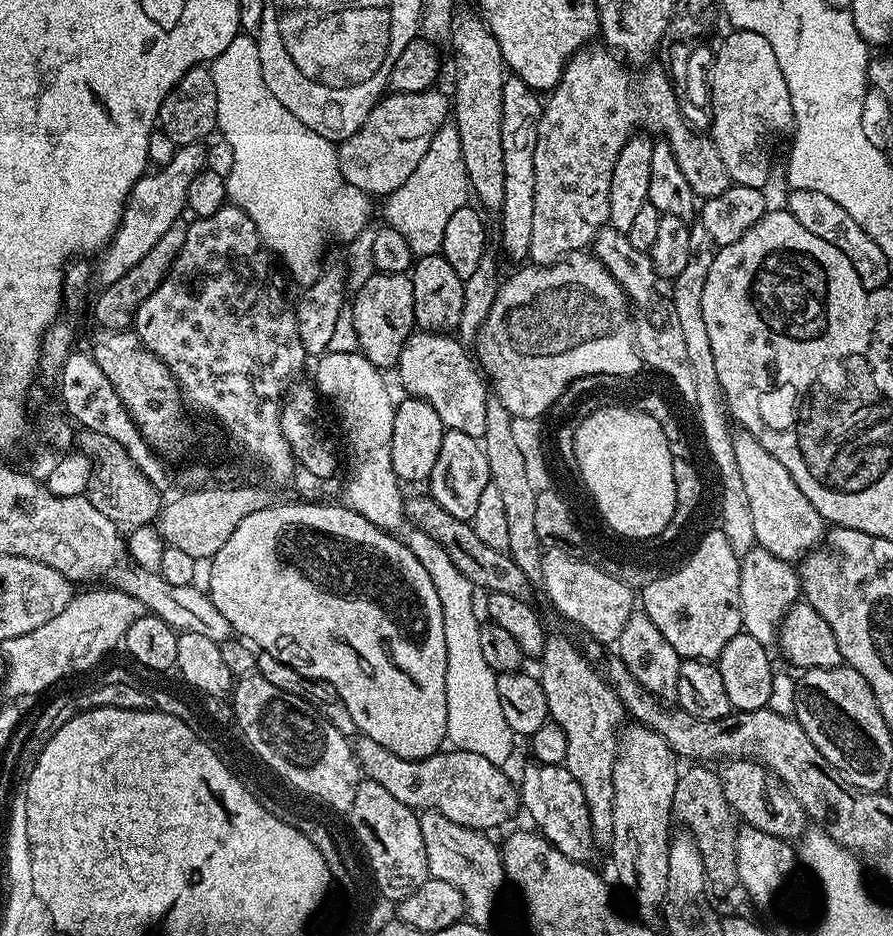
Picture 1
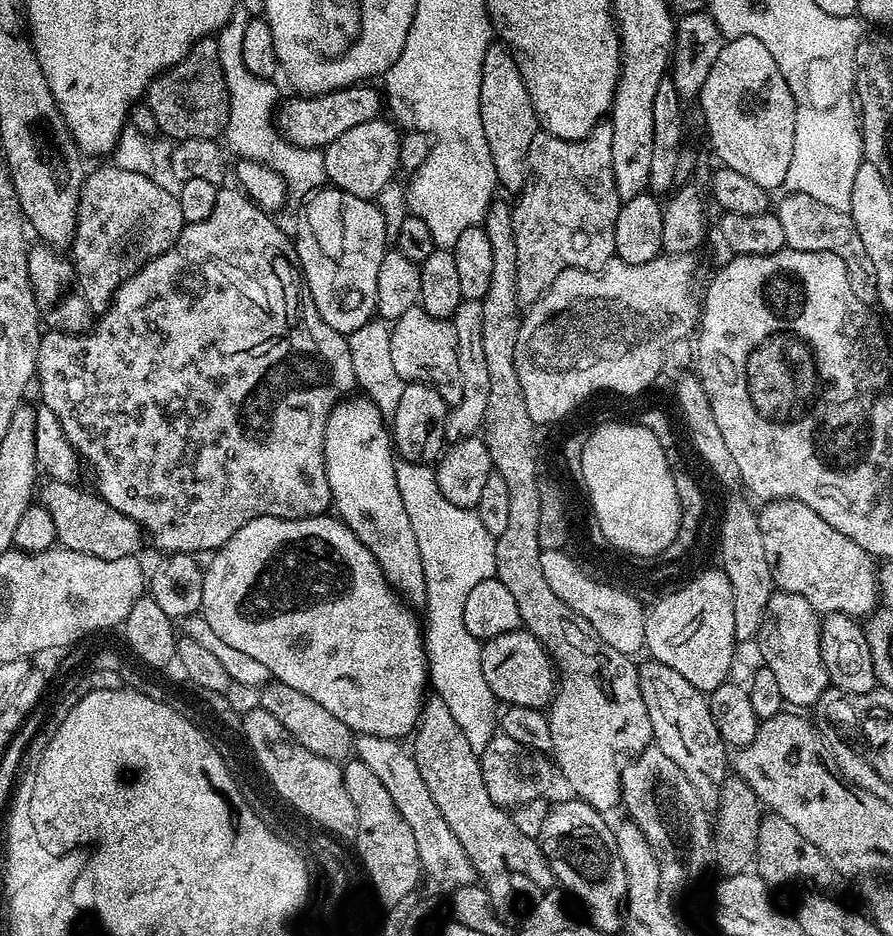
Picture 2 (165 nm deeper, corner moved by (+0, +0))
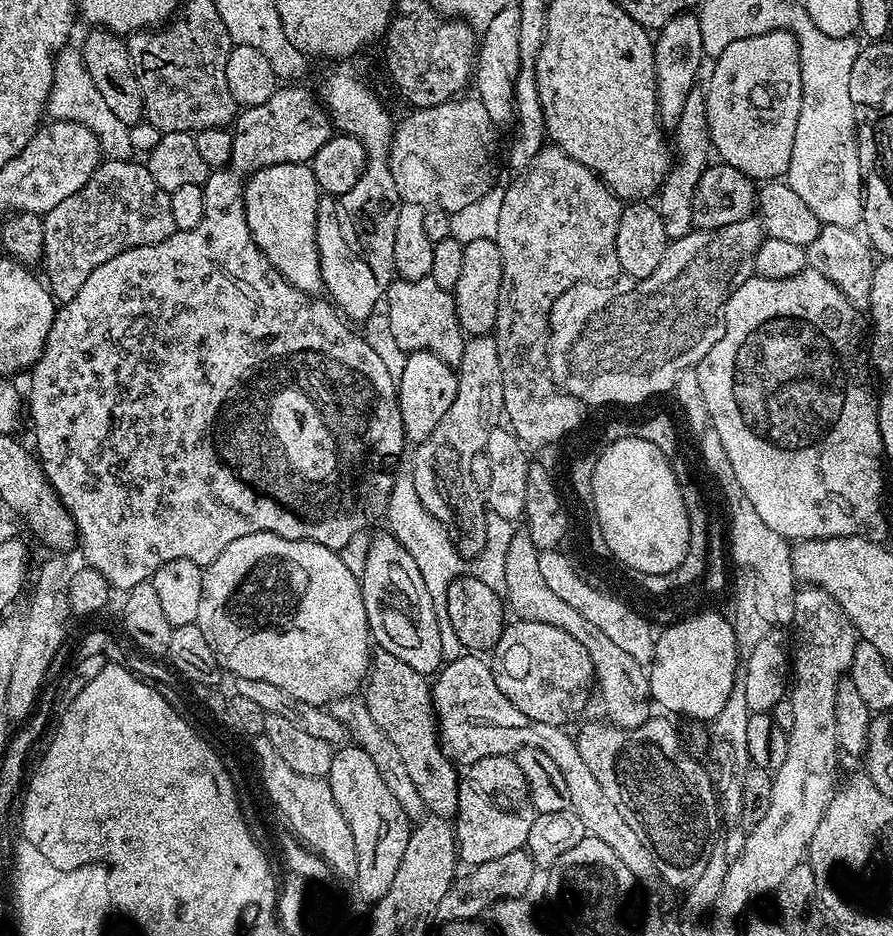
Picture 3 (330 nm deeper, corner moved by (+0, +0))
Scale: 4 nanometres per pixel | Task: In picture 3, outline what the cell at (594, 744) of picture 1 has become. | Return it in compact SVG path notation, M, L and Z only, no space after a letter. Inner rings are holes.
M527 530L513 531L510 546L506 549L506 578L502 585L502 596L506 608L515 619L546 622L546 626L558 626L558 630L566 630L577 642L586 646L586 654L590 654L590 662L594 662L596 680L598 681L598 700L604 703L604 712L609 721L617 728L637 728L642 726L653 715L654 709L652 691L648 685L648 672L645 665L639 664L626 650L622 650L589 622L583 614L578 614L574 606L570 606L550 585L542 579L538 567L541 549L534 546ZM513 612L513 613L512 613Z

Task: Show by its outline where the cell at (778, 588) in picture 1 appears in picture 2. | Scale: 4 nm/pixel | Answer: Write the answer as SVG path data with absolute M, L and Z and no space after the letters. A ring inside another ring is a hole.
M779 590L773 591L770 602L768 603L768 610L764 617L764 625L761 626L758 633L758 645L760 644L761 652L760 656L762 659L763 667L770 670L770 674L774 674L774 678L778 681L778 690L782 694L785 705L795 706L797 709L804 708L807 706L815 705L816 700L828 689L828 671L826 666L822 662L822 650L820 649L820 621L822 619L821 613L814 610L814 606L810 606L810 602L806 602L806 598L802 598L802 594L790 594L789 592L781 592Z

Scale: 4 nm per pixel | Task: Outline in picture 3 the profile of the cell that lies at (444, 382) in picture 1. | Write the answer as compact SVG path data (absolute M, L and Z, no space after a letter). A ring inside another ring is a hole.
M431 276L421 280L396 278L388 287L387 304L386 315L390 318L390 331L394 333L394 339L398 342L402 351L406 354L410 352L429 352L438 358L442 358L442 362L453 366L458 366L462 362L462 350L464 349L466 333L460 327L456 317L456 298L452 292L442 290L442 286L438 286L438 282L434 282Z

